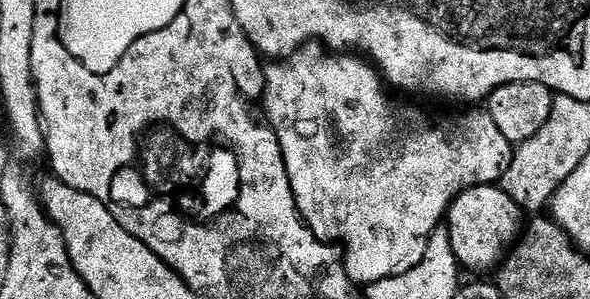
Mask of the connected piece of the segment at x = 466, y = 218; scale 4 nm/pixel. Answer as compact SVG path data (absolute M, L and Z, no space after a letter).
M486 189L464 191L453 199L446 210L448 247L453 255L451 258L456 258L468 271L491 272L505 258L517 238L516 223L511 213L500 204L496 196L489 193Z

